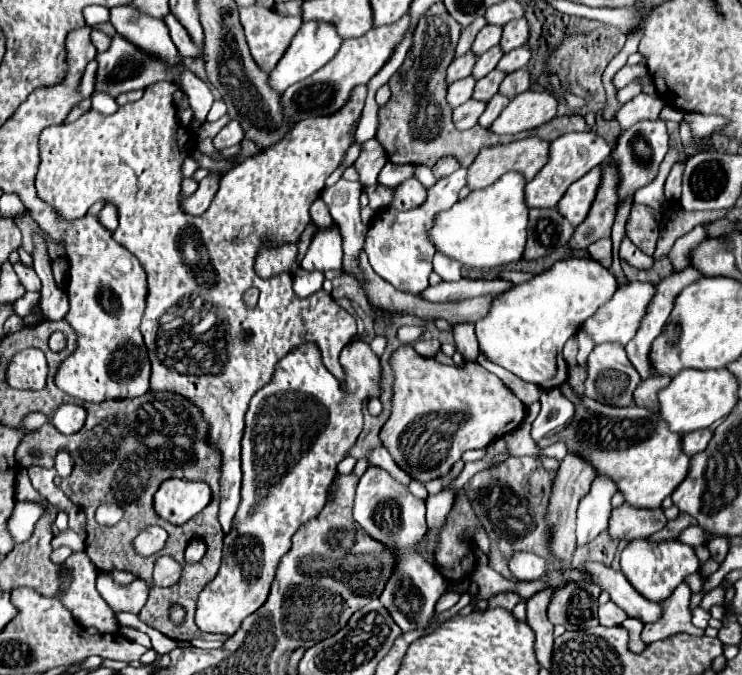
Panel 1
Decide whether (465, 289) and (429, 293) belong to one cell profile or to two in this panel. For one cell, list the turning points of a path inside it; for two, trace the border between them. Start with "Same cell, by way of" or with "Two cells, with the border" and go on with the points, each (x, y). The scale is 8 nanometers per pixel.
Same cell, by way of (447, 289)

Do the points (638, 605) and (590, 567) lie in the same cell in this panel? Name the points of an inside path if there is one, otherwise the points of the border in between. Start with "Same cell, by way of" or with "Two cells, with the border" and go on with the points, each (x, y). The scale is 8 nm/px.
Same cell, by way of (613, 583)

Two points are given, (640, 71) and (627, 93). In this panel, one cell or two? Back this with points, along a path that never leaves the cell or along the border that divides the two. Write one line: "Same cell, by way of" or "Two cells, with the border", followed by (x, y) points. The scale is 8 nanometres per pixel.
Two cells, with the border (617, 91), (628, 86), (635, 80), (642, 82)

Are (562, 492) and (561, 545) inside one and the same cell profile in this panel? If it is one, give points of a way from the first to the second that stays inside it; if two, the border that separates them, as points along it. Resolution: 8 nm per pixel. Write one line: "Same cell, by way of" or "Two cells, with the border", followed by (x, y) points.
Same cell, by way of (562, 519)

